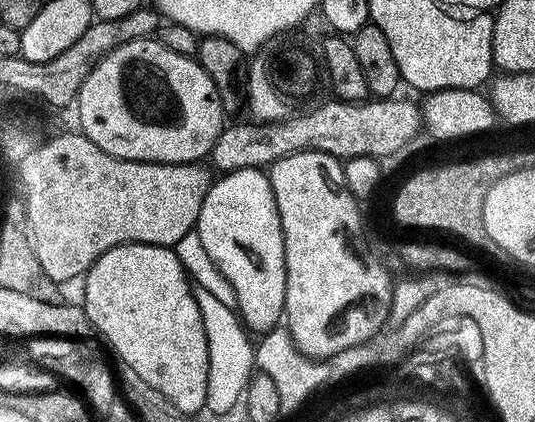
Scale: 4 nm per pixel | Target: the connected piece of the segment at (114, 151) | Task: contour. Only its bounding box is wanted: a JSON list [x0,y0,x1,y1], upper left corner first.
[76,37,227,163]

